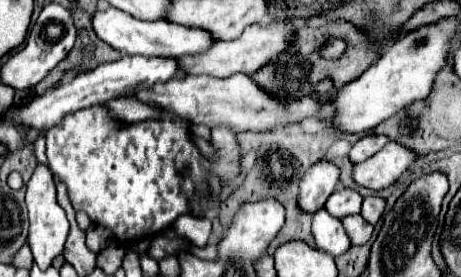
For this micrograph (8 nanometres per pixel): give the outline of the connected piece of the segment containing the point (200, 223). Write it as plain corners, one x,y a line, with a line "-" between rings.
181,215
175,221
173,229
181,237
189,239
193,245
205,247
207,245
207,239
209,239
209,233
211,233
211,221
207,221
207,219
195,219
191,215

